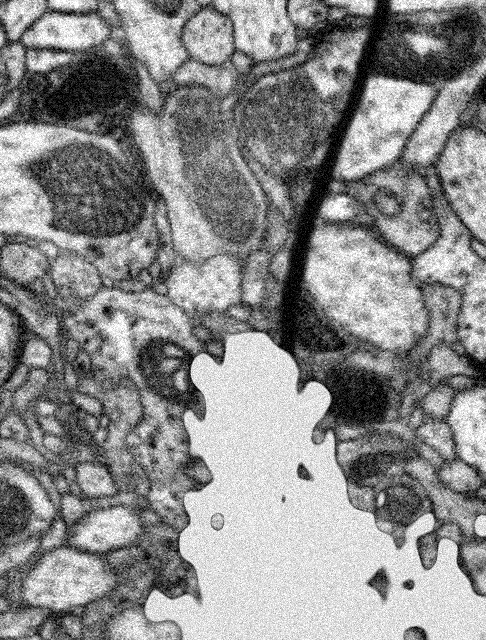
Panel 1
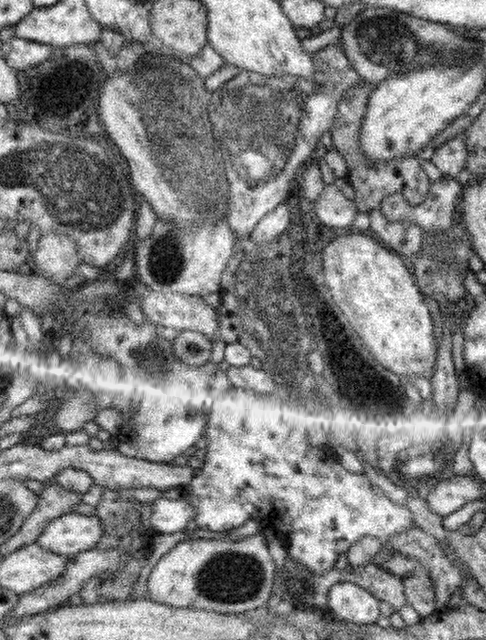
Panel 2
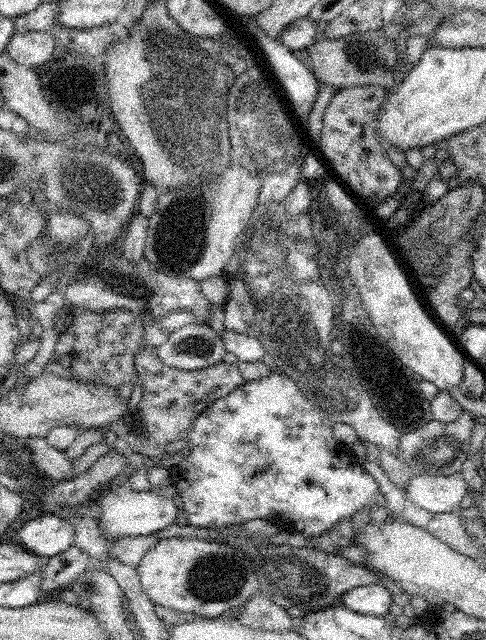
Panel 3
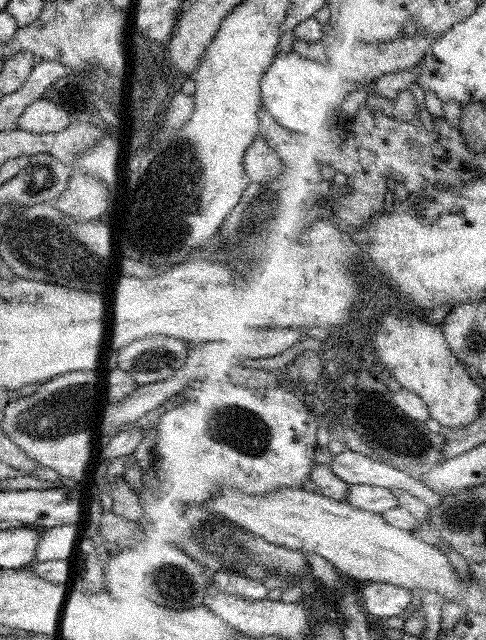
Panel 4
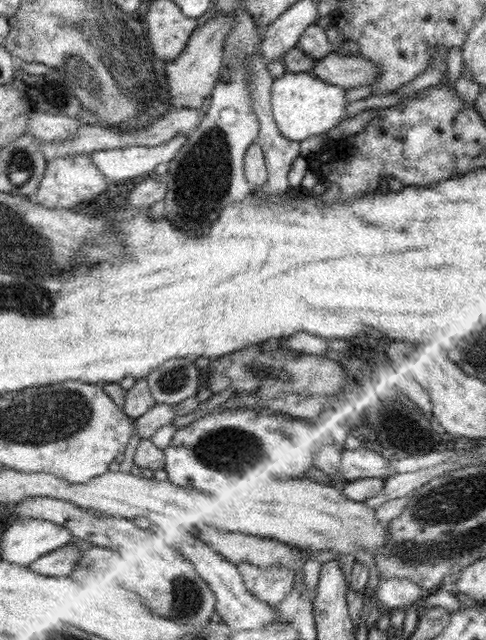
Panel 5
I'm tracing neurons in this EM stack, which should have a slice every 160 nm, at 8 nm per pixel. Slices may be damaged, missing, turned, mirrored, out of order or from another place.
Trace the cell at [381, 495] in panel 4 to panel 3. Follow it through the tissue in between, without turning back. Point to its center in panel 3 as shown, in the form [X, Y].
[438, 494]

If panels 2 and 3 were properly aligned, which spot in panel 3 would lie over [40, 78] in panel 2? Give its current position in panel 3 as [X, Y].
[54, 72]

